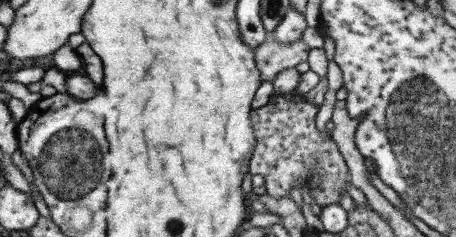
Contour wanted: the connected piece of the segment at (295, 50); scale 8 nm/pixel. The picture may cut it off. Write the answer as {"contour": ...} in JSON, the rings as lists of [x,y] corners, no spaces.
{"contour":[[[268,35],[264,44],[256,49],[257,64],[263,80],[273,80],[281,71],[307,61],[309,52],[310,48],[302,38],[292,43],[282,44]]]}

